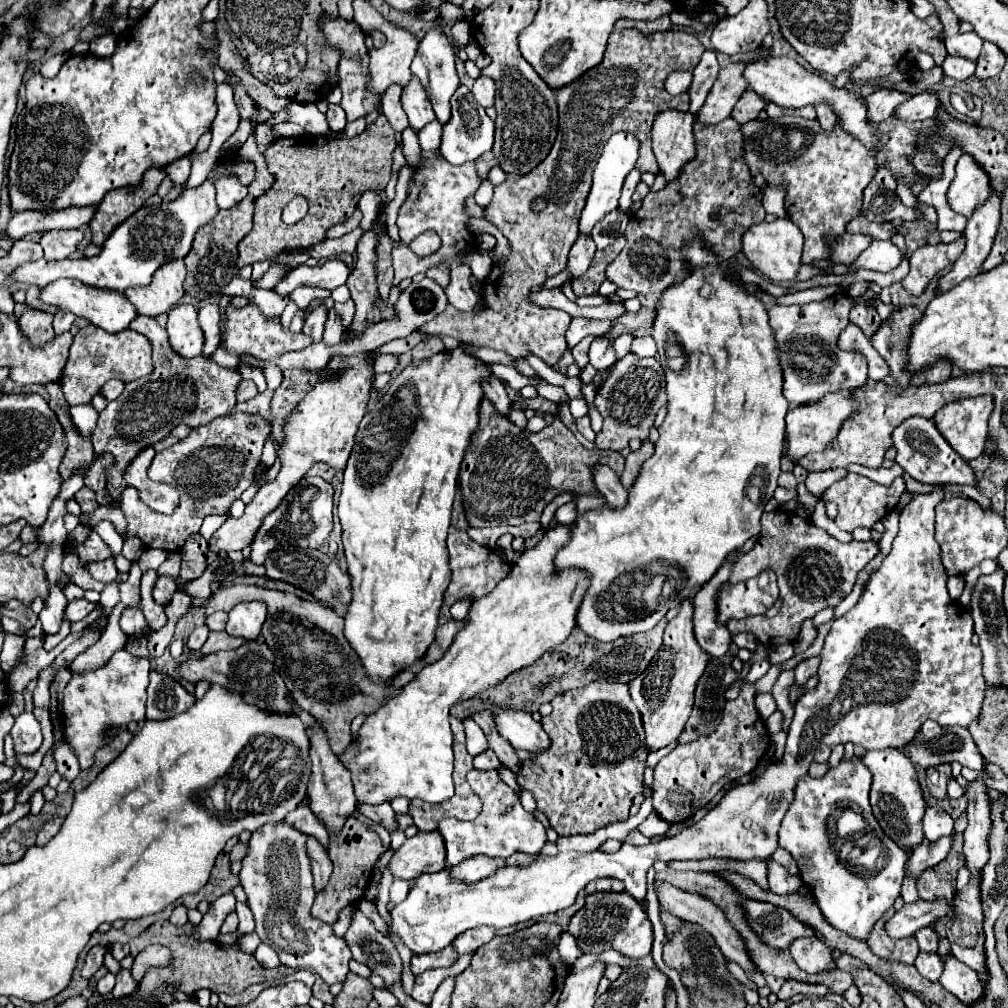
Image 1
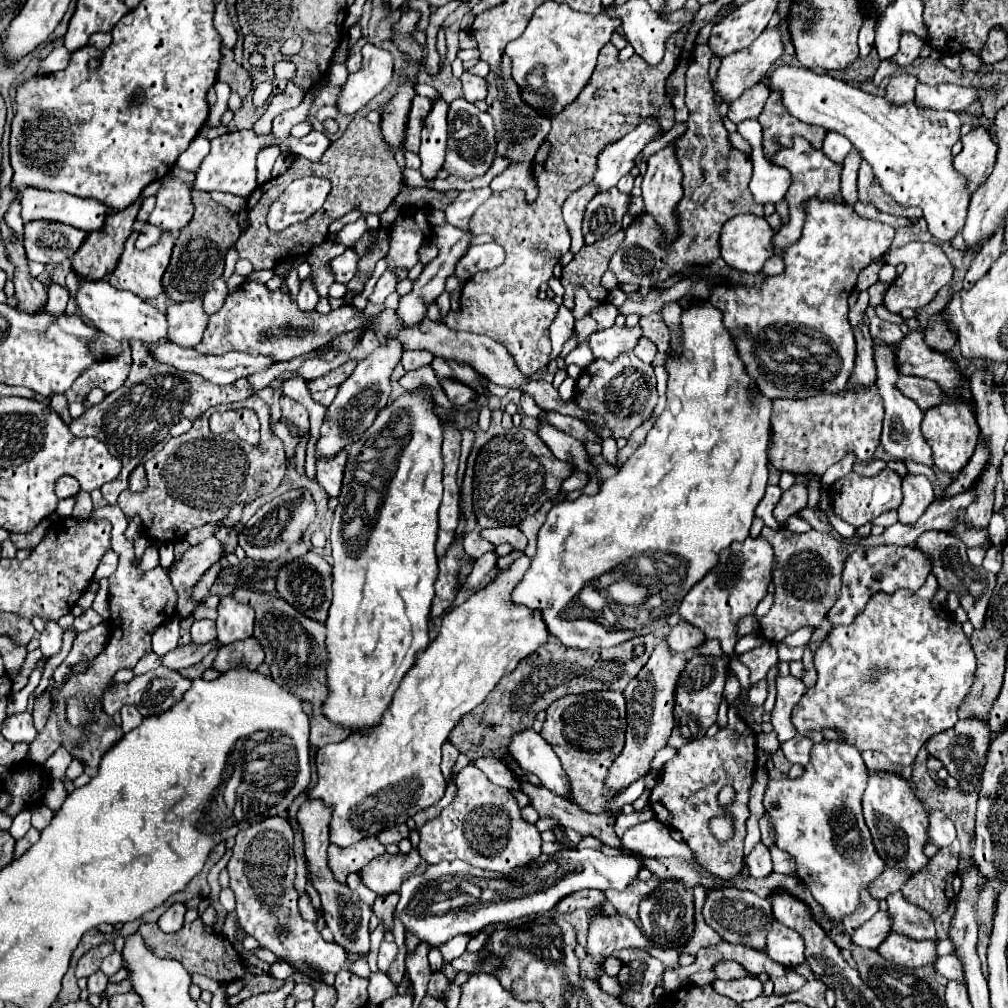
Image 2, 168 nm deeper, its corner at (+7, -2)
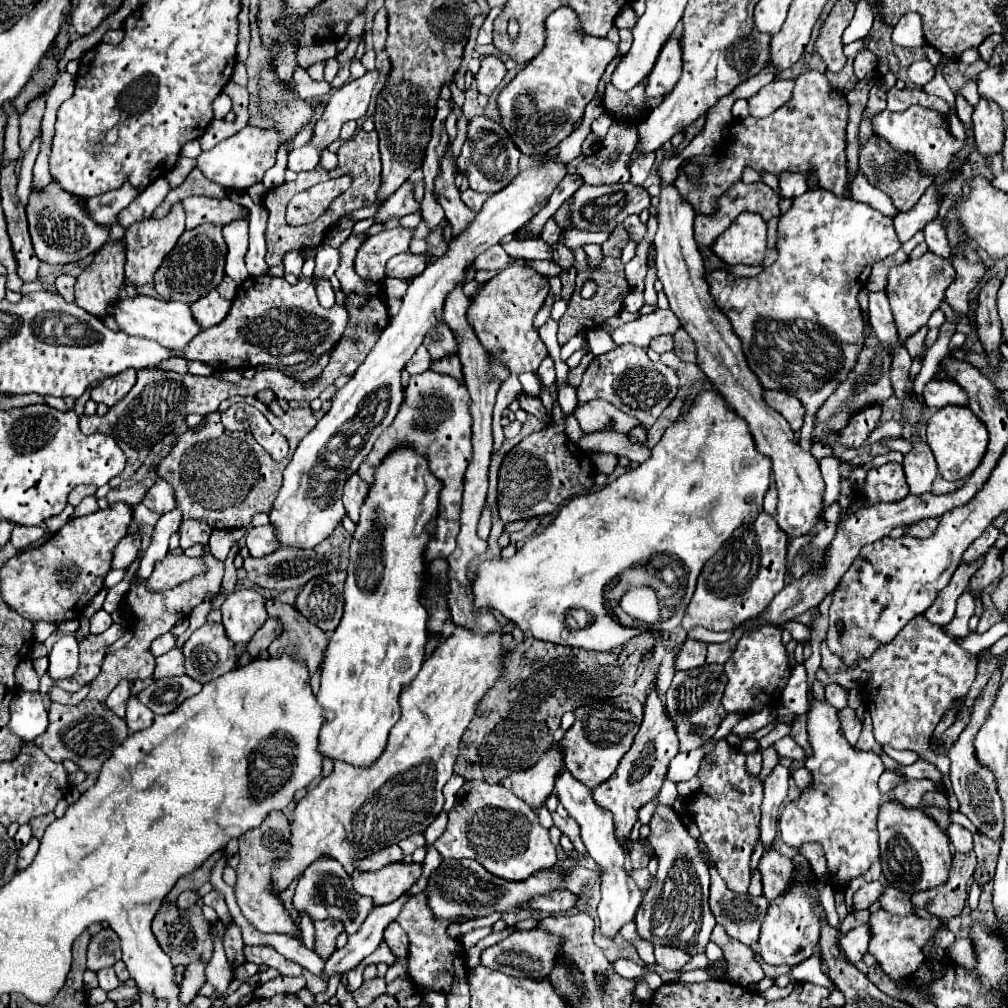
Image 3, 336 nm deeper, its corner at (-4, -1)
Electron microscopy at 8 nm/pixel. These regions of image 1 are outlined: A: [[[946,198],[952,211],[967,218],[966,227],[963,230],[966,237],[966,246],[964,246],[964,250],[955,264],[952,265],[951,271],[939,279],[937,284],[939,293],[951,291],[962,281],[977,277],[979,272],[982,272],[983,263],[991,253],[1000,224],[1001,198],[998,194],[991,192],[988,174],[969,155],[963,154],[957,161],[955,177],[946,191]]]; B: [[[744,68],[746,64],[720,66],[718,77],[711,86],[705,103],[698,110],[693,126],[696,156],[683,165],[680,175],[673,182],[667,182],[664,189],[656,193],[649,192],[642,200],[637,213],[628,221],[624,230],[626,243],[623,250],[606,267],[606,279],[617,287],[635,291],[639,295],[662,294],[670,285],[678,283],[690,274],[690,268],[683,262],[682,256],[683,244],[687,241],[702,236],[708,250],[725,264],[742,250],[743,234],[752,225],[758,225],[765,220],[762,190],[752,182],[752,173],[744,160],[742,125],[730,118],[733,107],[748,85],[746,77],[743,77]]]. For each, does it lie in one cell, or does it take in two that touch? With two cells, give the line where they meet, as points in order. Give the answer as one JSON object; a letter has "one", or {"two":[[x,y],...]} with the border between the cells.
{"A":{"two":[[992,194],[979,206],[967,220]]},"B":{"two":[[729,118],[725,118],[716,124],[696,120]]}}

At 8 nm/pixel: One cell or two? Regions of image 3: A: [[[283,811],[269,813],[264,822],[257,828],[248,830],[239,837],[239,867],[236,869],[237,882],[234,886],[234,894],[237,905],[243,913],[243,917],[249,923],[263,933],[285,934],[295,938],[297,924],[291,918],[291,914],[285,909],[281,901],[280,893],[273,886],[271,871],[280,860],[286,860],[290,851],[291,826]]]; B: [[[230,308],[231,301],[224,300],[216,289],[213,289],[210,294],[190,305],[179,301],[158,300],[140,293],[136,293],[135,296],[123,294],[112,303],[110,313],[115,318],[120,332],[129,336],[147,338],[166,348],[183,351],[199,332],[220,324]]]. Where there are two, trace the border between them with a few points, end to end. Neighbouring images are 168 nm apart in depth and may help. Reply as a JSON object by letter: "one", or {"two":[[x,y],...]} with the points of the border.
{"A":"one","B":{"two":[[190,305],[189,309],[192,318],[201,331]]}}

